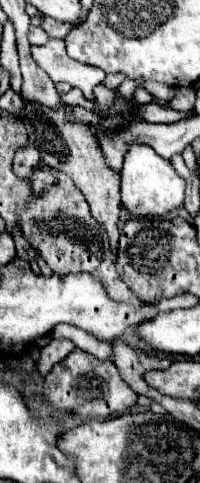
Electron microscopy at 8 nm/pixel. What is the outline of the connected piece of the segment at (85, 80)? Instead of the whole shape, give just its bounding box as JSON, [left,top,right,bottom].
[32,40,106,100]

